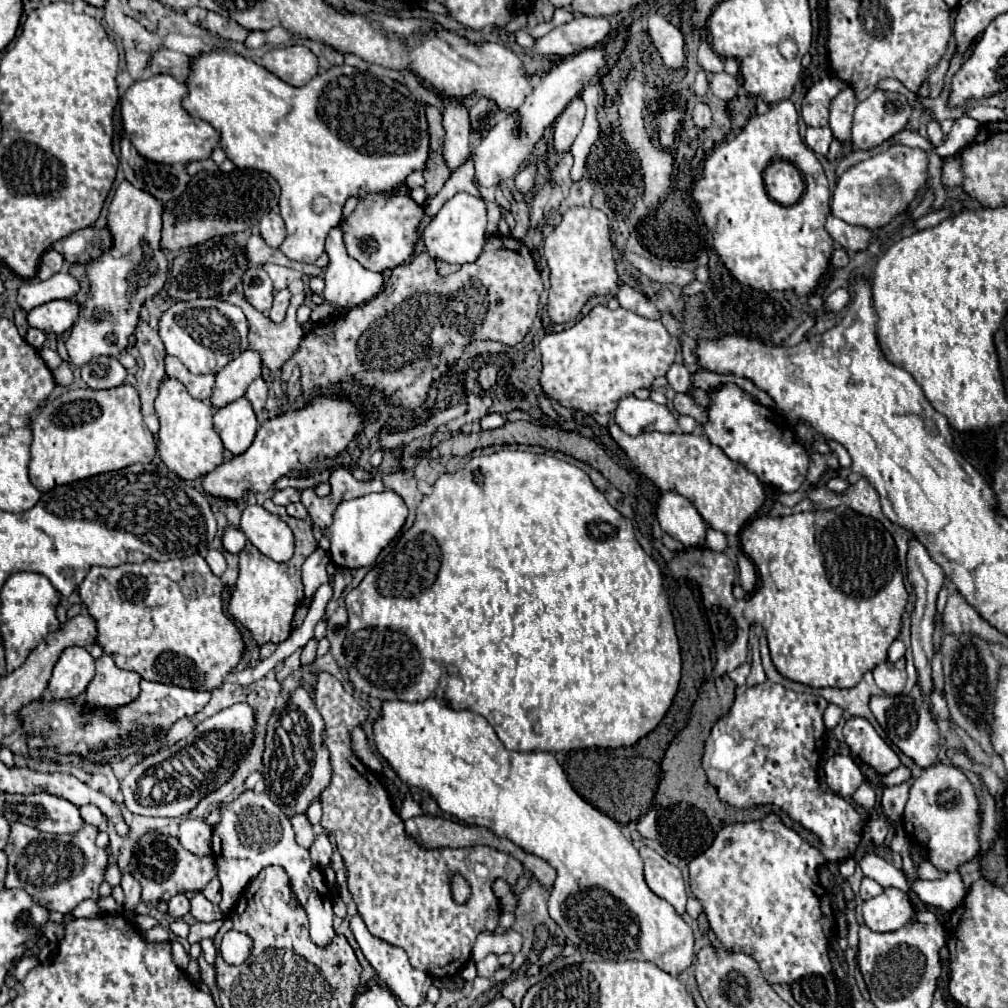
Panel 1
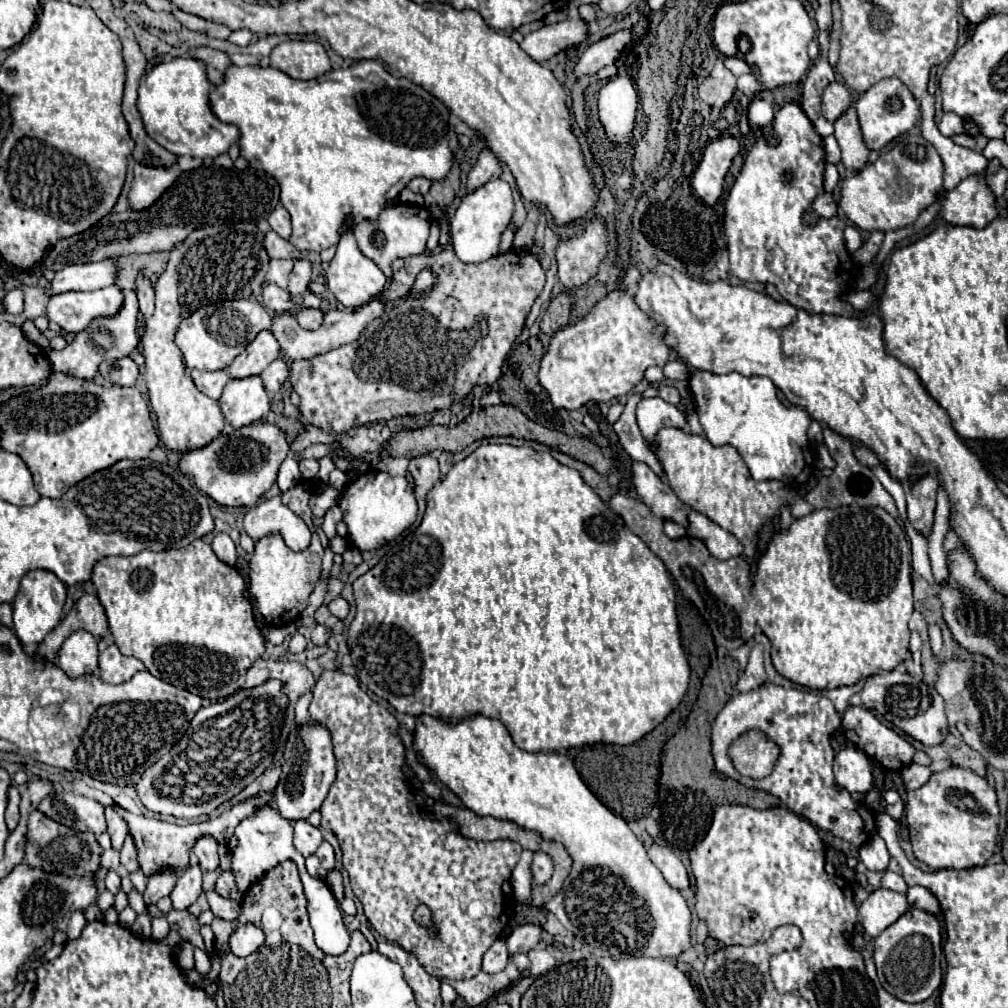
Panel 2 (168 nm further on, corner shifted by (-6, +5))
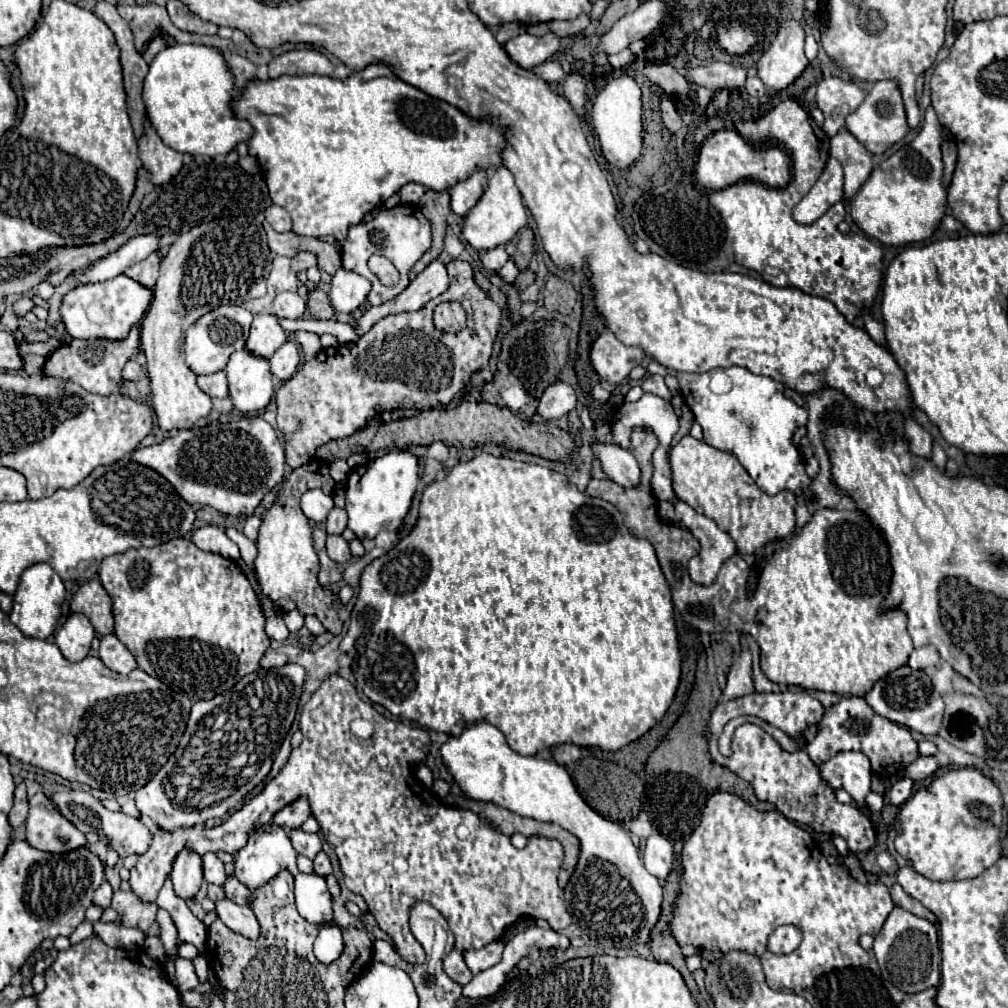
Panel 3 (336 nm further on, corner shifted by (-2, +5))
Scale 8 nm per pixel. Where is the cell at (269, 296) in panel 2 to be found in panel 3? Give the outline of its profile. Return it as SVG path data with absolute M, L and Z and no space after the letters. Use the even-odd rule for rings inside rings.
M280 292L274 298L274 314L278 318L296 320L306 312L306 300L300 298L296 292Z

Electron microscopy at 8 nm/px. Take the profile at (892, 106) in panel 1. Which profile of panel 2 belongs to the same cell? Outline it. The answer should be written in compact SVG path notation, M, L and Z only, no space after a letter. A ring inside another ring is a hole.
M884 78L878 84L874 84L856 100L854 108L858 112L858 122L862 128L864 142L870 150L880 150L896 136L908 132L918 122L918 116L920 116L920 108L914 96L898 78Z

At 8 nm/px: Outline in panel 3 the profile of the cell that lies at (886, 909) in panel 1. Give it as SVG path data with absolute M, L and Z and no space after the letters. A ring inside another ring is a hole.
M716 792L708 798L700 826L684 844L682 866L684 874L672 922L678 944L694 944L704 950L718 948L720 952L746 950L758 954L772 990L794 990L800 994L810 988L818 976L833 969L866 966L870 956L860 948L858 936L880 932L894 908L890 890L884 884L858 884L844 866L830 866L812 836L778 810L758 812L742 798L728 792ZM782 924L798 926L804 934L802 944L788 956L764 956L770 932Z

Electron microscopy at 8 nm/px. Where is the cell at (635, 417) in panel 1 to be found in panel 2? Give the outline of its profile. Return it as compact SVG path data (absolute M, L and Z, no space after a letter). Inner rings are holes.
M658 396L638 402L636 420L648 446L656 444L656 434L660 428L686 428L686 416L676 406L668 404Z

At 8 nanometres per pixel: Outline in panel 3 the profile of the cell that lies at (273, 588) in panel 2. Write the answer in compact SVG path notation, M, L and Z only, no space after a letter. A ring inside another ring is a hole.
M312 460L292 470L284 478L276 494L274 506L268 508L262 518L262 526L258 534L258 556L254 560L254 574L262 594L276 604L278 612L300 610L306 616L314 614L328 632L338 636L342 632L342 620L334 610L334 594L318 584L320 562L312 546L312 528L298 504L300 496L306 490L324 488L324 486L325 489L330 489L334 486L334 480L330 478L328 464L322 460Z

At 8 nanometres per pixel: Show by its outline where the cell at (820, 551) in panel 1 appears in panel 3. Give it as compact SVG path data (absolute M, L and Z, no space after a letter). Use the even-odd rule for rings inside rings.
M820 508L782 550L772 554L751 597L744 586L738 588L738 598L730 608L730 632L747 632L758 640L762 670L776 684L864 696L876 680L904 666L912 652L912 638L906 630L908 616L900 608L882 610L890 580L890 550L878 526L862 510Z

